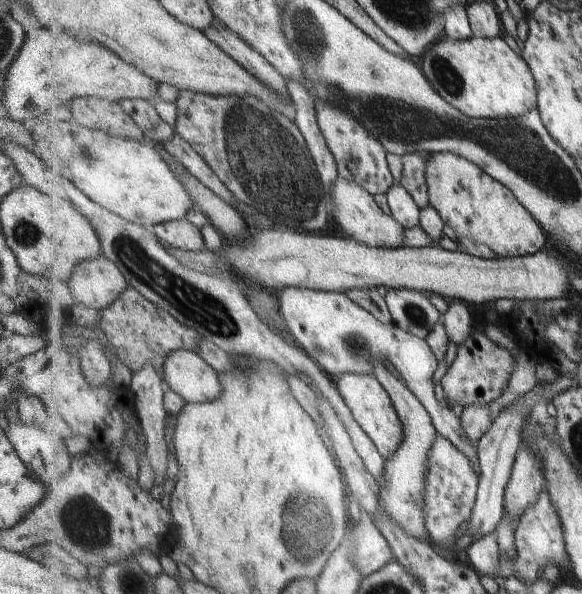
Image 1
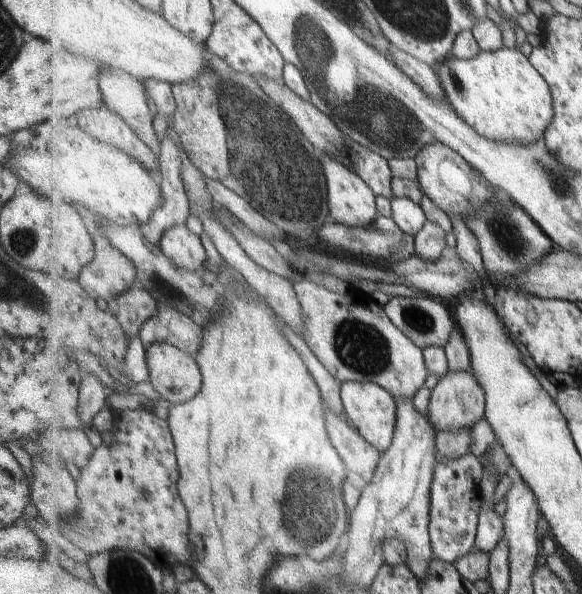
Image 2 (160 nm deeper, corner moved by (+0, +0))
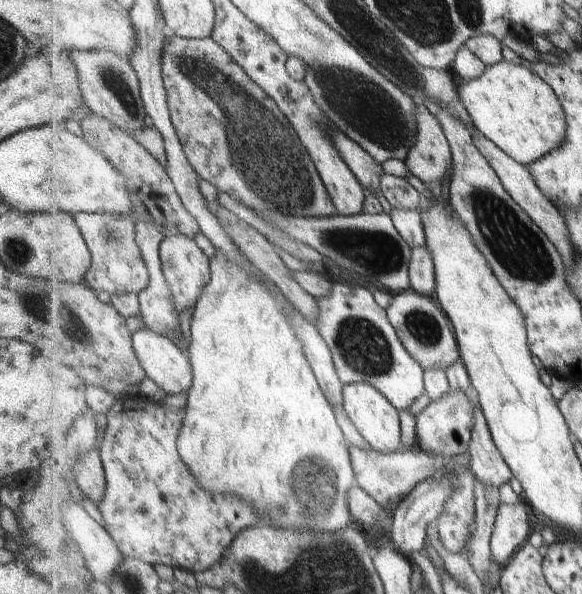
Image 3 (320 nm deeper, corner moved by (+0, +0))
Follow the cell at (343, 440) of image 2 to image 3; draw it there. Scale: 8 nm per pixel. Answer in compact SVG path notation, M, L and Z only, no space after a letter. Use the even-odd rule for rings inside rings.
M351 446L350 452L358 484L383 507L398 505L420 482L432 477L445 464L444 457L434 457L419 448L382 453L373 448L369 451L367 448L361 450L357 446Z

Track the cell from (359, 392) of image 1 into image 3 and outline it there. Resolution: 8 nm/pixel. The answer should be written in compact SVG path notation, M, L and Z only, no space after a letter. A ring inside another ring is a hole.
M367 383L344 385L344 410L348 413L348 417L352 420L356 430L371 448L382 453L394 453L401 450L402 422L400 411L376 387Z

